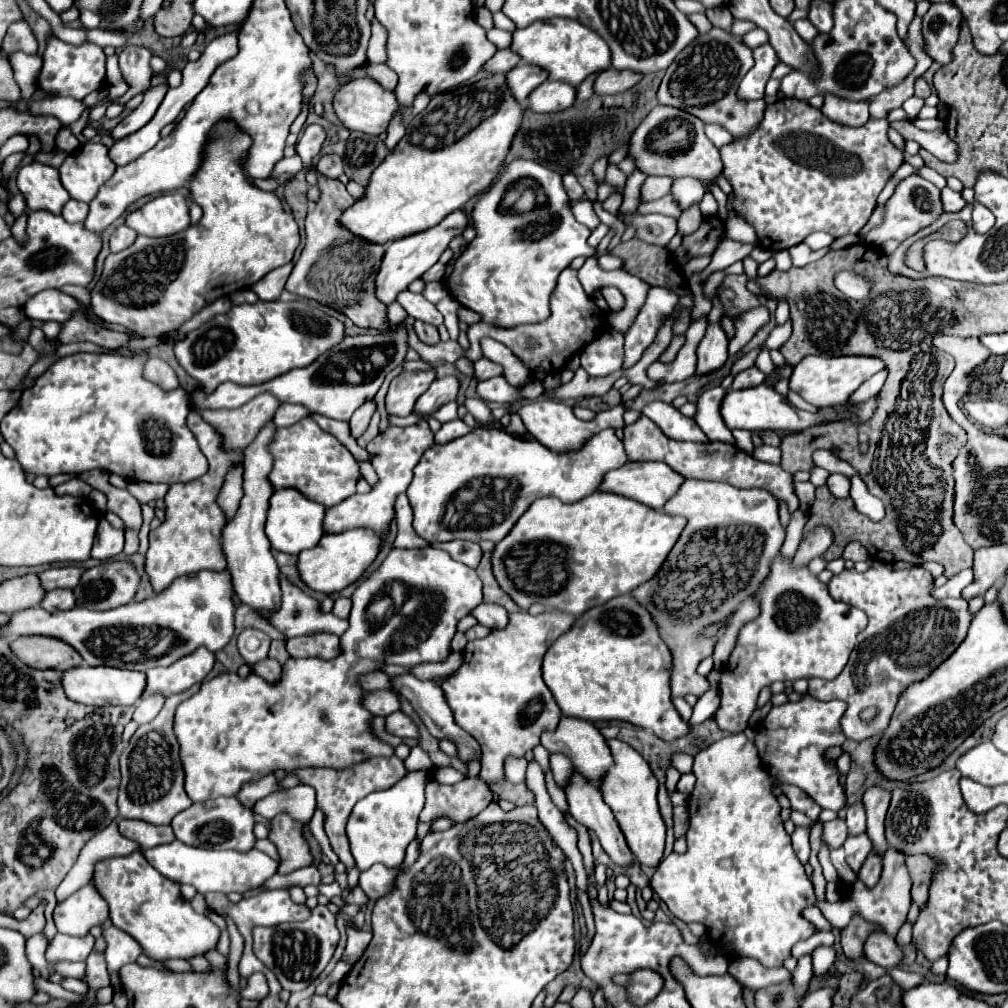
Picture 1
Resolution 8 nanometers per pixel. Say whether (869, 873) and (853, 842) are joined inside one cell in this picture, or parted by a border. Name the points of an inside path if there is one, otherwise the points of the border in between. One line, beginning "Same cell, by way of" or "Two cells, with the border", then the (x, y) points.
Two cells, with the border (857, 873), (860, 871), (862, 864), (866, 861), (868, 854), (870, 854), (871, 851), (873, 851)

